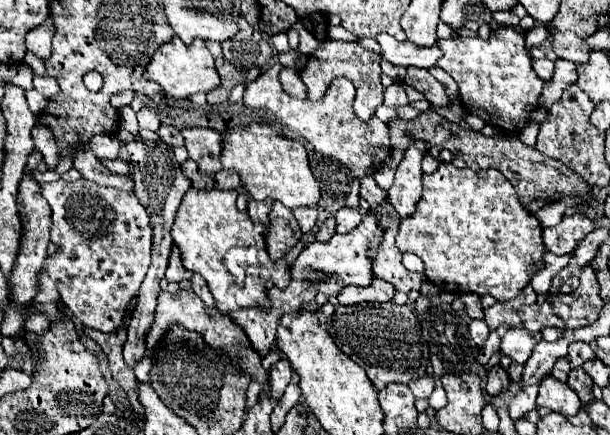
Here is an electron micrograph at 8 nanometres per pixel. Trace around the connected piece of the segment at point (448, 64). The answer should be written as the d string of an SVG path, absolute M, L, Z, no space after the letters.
M498 26L492 30L490 40L448 38L438 40L438 46L444 52L440 66L456 80L466 112L480 116L486 124L506 134L520 134L530 122L530 114L538 106L544 88L544 80L532 70L532 60L524 48L524 36L512 26Z

